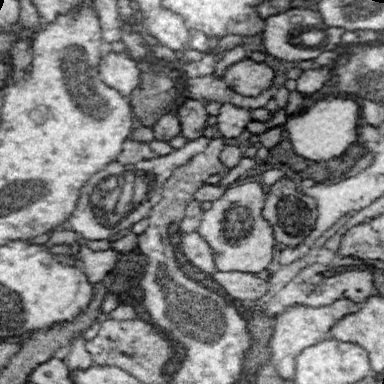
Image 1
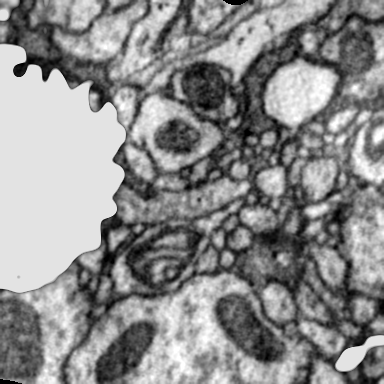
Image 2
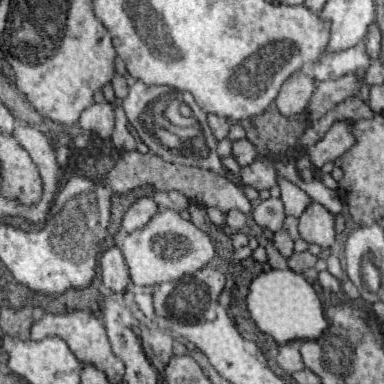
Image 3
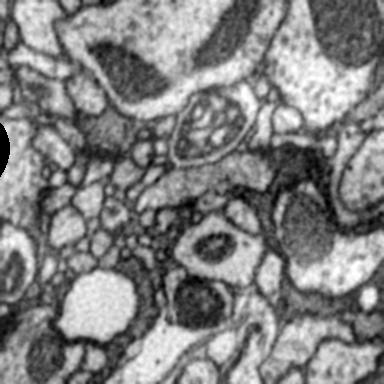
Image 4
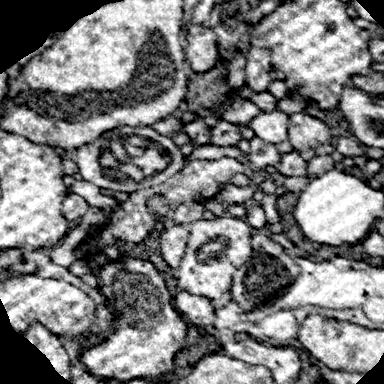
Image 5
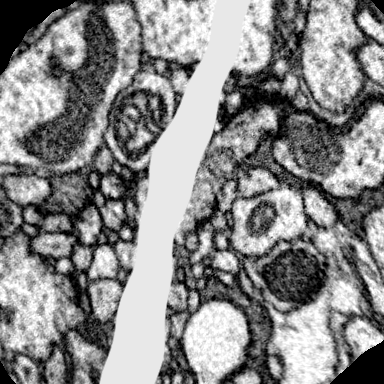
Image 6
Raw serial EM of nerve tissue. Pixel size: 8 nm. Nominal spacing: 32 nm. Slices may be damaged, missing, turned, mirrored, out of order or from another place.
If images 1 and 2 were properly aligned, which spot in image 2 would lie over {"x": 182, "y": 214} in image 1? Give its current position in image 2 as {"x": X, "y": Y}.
{"x": 167, "y": 193}

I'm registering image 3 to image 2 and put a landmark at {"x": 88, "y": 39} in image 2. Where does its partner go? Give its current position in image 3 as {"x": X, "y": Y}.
{"x": 69, "y": 330}

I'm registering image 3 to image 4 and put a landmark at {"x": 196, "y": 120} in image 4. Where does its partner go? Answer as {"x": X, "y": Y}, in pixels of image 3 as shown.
{"x": 187, "y": 120}

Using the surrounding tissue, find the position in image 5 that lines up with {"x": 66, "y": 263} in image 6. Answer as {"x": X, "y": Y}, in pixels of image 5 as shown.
{"x": 274, "y": 89}

